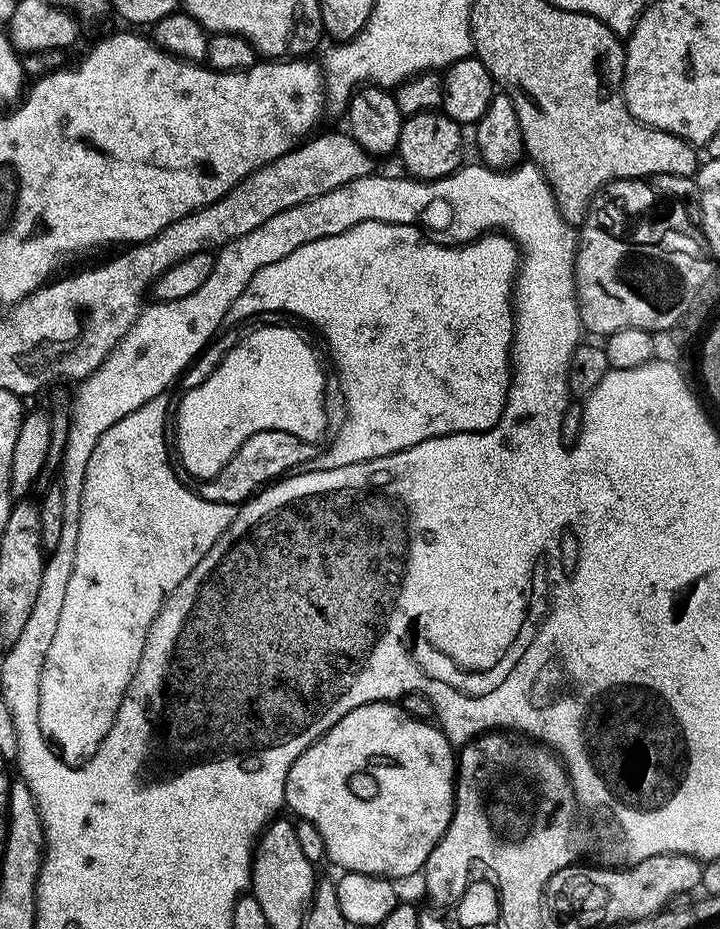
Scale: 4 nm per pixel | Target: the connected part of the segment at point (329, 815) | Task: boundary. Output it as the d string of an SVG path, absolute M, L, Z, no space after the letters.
M395 703L367 704L342 718L342 722L335 724L330 731L316 743L310 745L294 762L294 766L288 775L286 782L286 804L289 809L297 812L300 820L310 822L318 826L318 834L322 834L322 842L326 842L328 851L327 859L333 860L338 867L344 868L345 873L356 872L360 876L374 876L381 880L397 882L407 876L419 877L428 867L428 860L434 854L434 850L440 847L444 841L444 835L450 830L452 818L456 813L456 778L458 775L458 756L454 746L446 739L439 727L423 724L412 716L407 716Z

